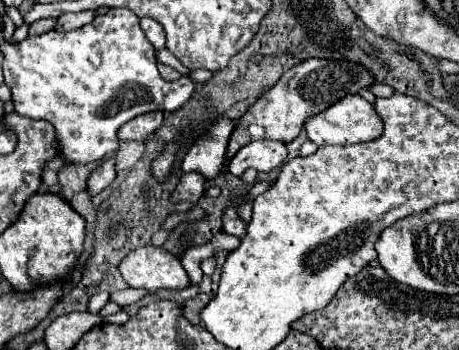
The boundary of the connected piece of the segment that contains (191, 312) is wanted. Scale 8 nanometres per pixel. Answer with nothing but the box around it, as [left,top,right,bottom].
[184,293,210,325]

